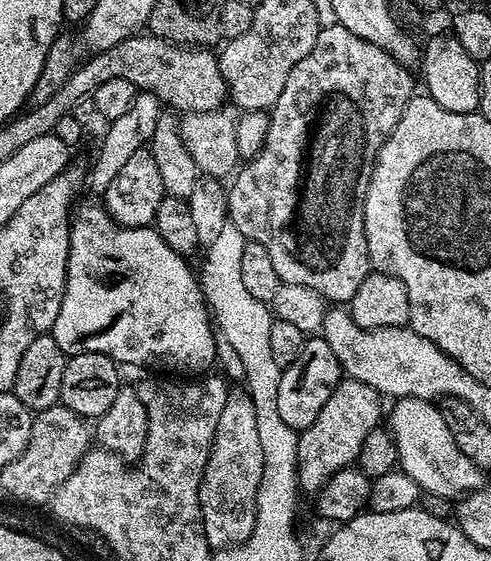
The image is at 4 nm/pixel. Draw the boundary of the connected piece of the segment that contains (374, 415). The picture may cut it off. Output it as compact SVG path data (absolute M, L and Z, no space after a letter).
M344 378L336 386L336 390L332 394L332 398L328 398L328 402L324 402L324 410L320 410L316 422L312 422L312 426L301 429L298 438L298 487L303 493L311 492L317 494L326 487L327 482L342 468L349 468L355 463L360 454L360 446L364 446L364 438L368 438L368 434L373 428L379 427L381 418L384 416L384 408L382 412L383 401L375 388L368 386L359 380L351 380Z

